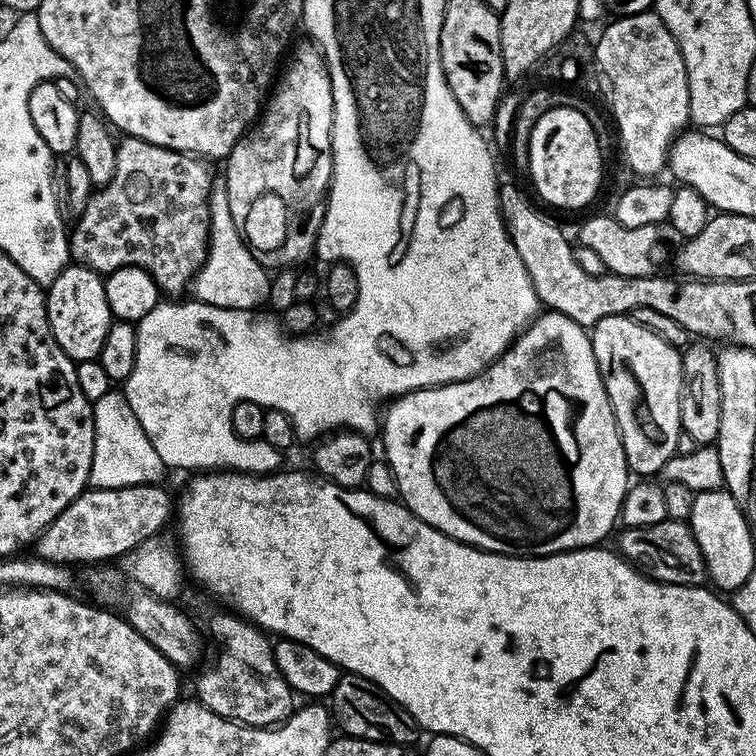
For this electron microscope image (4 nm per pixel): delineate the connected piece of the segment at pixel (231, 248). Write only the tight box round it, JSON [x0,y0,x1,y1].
[191,183,272,310]

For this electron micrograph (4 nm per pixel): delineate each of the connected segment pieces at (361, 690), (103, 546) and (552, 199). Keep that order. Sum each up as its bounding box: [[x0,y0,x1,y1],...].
[[330,675,418,746],[34,484,174,566],[527,108,604,208]]

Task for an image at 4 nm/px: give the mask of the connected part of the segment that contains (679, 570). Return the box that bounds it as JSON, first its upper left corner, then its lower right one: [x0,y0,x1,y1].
[615,519,709,588]

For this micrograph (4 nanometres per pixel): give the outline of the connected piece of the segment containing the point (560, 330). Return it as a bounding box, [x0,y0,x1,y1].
[382,310,630,556]

